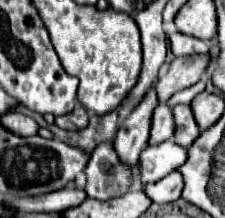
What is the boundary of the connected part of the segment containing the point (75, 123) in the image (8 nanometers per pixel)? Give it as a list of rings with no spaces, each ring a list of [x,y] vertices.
[[[77,105],[73,113],[63,115],[63,117],[57,117],[57,119],[55,119],[55,125],[61,127],[61,129],[79,131],[79,129],[85,129],[85,127],[89,125],[89,115],[87,115],[87,111],[85,111],[81,105]]]

